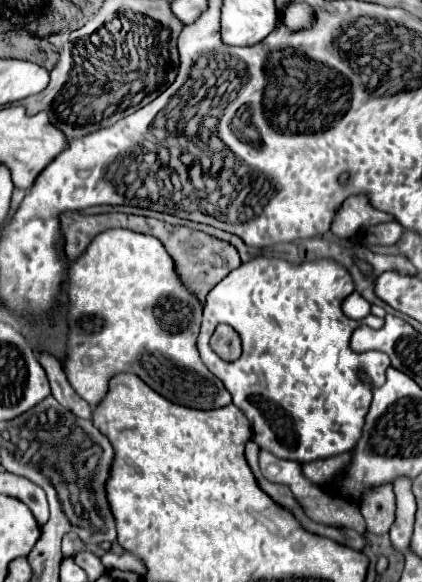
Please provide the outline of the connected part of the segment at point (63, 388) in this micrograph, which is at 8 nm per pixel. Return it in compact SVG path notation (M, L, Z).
M40 355L40 361L42 361L42 367L48 373L48 381L50 381L52 395L56 397L56 401L62 407L66 407L68 411L72 411L74 415L78 415L82 419L90 419L92 417L92 407L70 387L60 363L50 355Z

